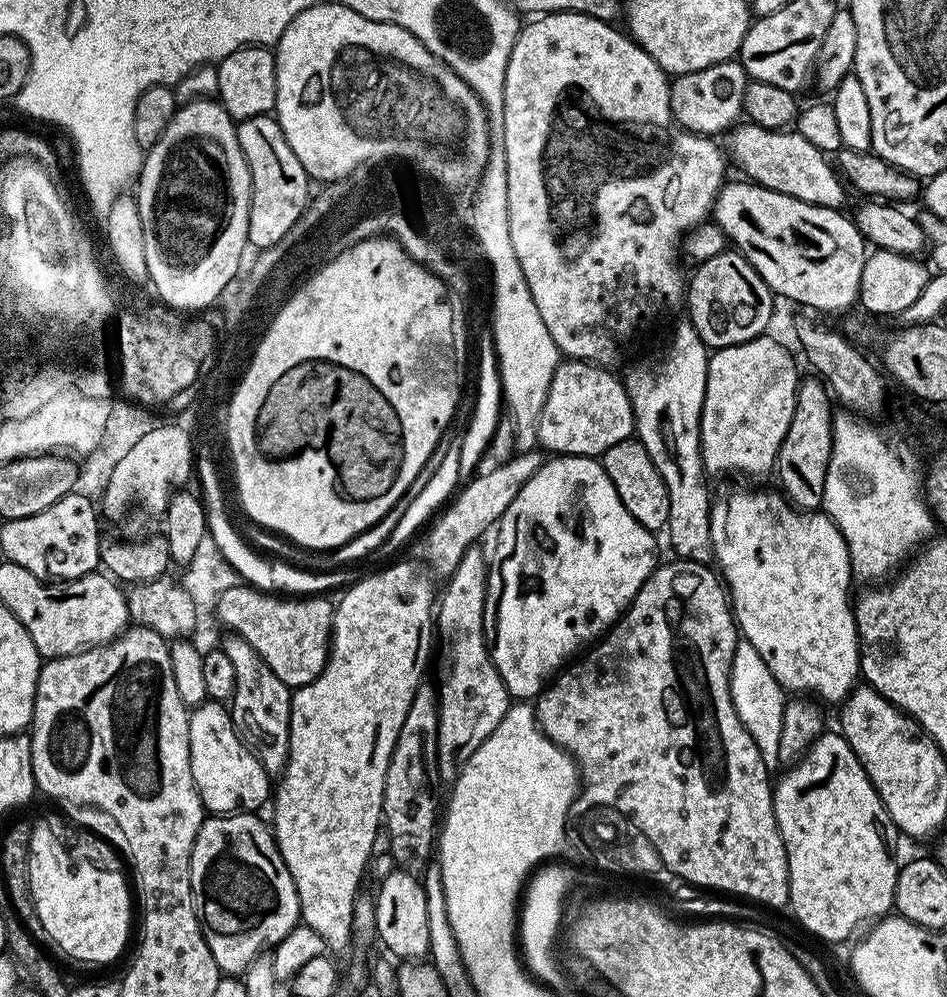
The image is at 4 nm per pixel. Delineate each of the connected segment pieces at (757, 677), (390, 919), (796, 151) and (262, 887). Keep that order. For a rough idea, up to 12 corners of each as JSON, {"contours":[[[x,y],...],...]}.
{"contours":[[[747,642],[732,701],[764,761],[778,761],[786,693]],[[395,870],[375,893],[376,934],[400,962],[428,956],[424,885]],[[744,122],[732,156],[751,183],[845,207],[846,185],[799,132]],[[212,814],[192,899],[224,974],[301,923],[269,825]]]}

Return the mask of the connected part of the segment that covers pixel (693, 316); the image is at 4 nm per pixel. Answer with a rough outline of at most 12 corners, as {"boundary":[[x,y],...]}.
{"boundary":[[725,250],[686,284],[687,319],[709,349],[769,331],[774,294]]}

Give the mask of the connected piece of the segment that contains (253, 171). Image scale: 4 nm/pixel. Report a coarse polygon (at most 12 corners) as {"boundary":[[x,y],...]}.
{"boundary":[[275,115],[236,125],[252,179],[248,242],[275,248],[310,178]]}

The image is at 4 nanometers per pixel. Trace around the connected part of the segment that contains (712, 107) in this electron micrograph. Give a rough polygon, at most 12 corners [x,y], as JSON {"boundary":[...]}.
{"boundary":[[736,58],[671,81],[672,119],[716,138],[741,119],[749,79]]}

